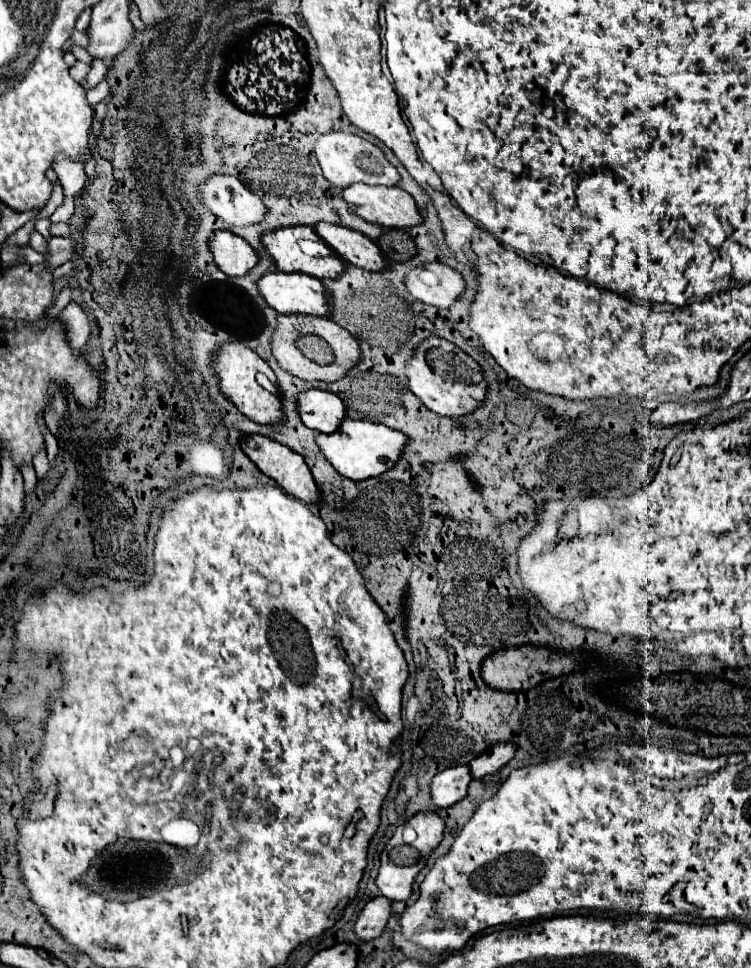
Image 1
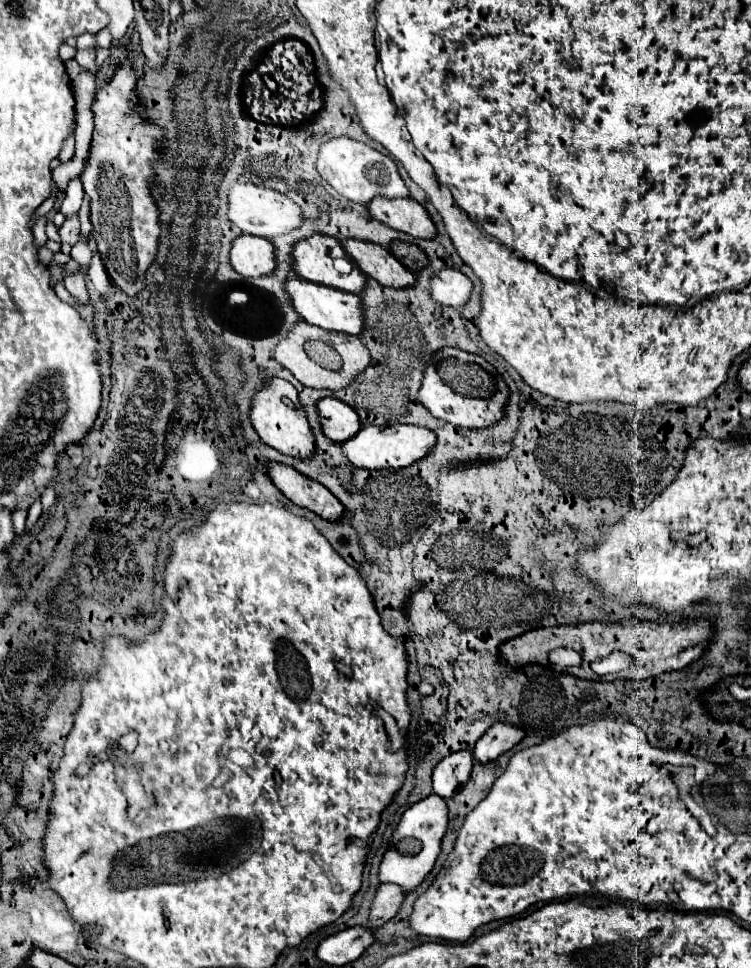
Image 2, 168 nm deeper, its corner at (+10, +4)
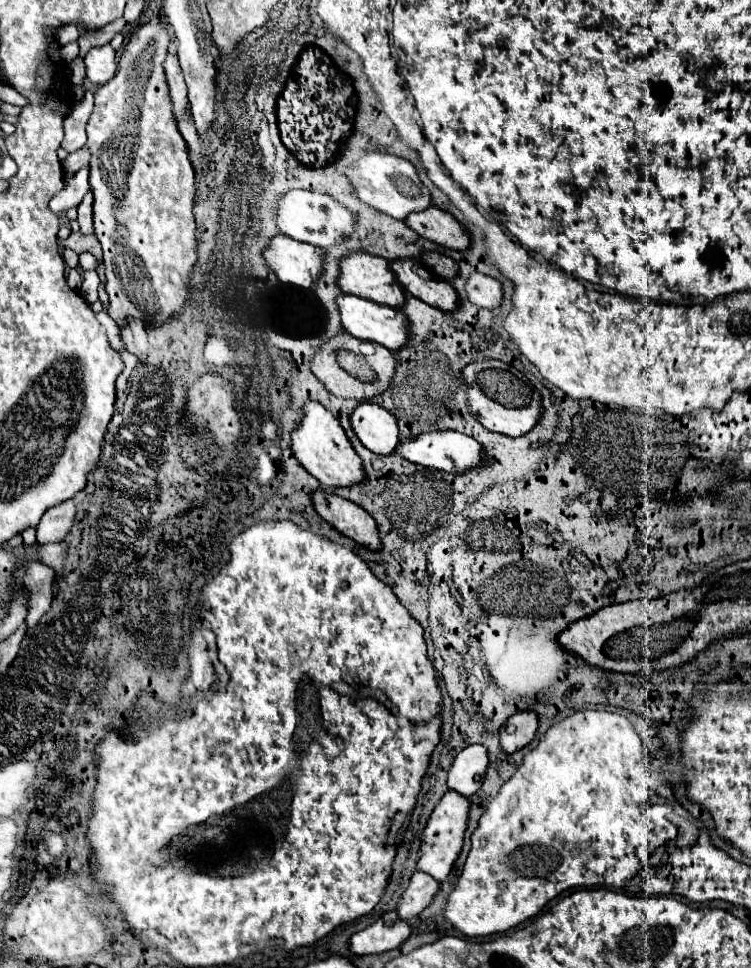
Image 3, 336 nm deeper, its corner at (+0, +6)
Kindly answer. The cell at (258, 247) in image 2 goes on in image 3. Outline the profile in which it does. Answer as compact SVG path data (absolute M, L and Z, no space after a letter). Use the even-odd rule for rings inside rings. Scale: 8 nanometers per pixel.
M276 236L264 250L266 264L282 282L314 288L324 274L326 250L298 242L288 236Z

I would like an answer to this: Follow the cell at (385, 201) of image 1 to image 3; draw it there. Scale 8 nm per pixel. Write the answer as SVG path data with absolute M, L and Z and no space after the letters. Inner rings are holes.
M440 208L410 214L410 218L404 222L420 236L450 250L464 252L470 248L470 234L466 228L450 212L444 212Z

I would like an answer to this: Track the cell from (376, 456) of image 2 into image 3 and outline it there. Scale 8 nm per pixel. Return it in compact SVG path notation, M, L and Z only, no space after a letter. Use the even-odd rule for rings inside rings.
M452 430L428 432L428 434L420 434L414 440L402 440L402 444L396 448L396 454L410 462L422 464L426 468L436 468L450 474L462 474L462 472L480 468L484 462L484 446L474 438L460 432L452 432Z

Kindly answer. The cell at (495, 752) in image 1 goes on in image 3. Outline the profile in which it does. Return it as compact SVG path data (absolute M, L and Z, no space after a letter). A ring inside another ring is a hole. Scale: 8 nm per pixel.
M526 710L526 712L514 714L512 718L508 718L508 722L500 730L502 750L512 754L512 752L524 748L526 744L532 742L532 738L536 736L536 730L538 730L536 712Z

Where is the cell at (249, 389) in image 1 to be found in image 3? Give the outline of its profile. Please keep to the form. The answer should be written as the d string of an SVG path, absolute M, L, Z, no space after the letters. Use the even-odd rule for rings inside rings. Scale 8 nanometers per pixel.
M310 402L306 404L306 414L302 424L292 434L292 452L300 460L300 464L316 478L322 486L340 488L340 486L358 486L364 480L364 462L352 448L344 428L338 418L328 412L322 404Z

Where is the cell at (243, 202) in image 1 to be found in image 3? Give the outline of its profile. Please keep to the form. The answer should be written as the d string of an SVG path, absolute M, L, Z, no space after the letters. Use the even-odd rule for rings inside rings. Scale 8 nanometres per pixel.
M290 190L278 202L278 228L282 234L308 242L320 248L330 248L346 238L350 238L356 230L356 216L340 202L330 198L328 194L308 192L308 190Z

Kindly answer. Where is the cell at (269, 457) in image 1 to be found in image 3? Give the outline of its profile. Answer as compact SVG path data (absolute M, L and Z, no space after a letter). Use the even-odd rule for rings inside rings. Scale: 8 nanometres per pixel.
M316 490L312 498L314 498L316 512L340 534L348 536L350 540L354 540L360 546L366 546L372 552L382 548L378 526L364 508L336 494L328 494L324 490Z

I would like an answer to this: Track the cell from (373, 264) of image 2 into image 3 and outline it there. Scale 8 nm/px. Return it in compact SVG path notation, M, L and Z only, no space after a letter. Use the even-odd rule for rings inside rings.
M396 260L390 262L390 266L394 268L400 284L416 298L420 298L422 302L442 310L442 312L454 312L460 306L458 294L454 290L454 286L448 280L436 278L432 272L428 272L428 278L422 278L414 266L416 260Z

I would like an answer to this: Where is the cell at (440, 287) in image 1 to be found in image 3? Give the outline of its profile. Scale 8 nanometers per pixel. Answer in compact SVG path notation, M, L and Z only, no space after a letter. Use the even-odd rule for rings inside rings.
M472 274L466 284L466 292L468 300L480 308L494 310L502 304L502 282L492 276Z

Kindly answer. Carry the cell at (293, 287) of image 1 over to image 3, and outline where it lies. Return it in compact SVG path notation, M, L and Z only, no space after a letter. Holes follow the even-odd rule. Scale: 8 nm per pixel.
M350 294L338 298L342 326L348 334L360 340L376 342L396 352L408 344L408 318L400 310L388 306L376 306L364 298L352 298Z

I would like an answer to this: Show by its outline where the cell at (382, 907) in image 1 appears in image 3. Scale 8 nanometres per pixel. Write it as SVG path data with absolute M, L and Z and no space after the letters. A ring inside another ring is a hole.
M416 872L410 880L410 886L406 888L400 904L398 904L398 914L402 920L412 920L416 918L436 896L440 884L430 878L426 872Z

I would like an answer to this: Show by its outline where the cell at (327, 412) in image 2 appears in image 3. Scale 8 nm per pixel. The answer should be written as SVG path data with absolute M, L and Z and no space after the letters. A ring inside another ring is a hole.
M362 402L352 412L350 422L360 442L374 454L390 456L400 444L400 428L396 416L374 402Z

